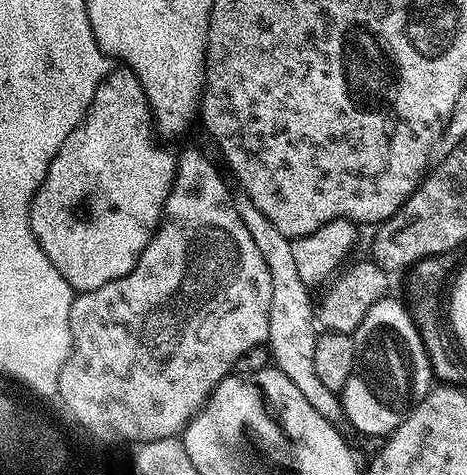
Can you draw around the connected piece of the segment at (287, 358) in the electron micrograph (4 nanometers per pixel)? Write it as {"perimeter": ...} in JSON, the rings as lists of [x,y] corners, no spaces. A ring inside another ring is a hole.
{"perimeter":[[[242,192],[234,195],[235,207],[245,224],[249,228],[249,236],[253,236],[253,244],[257,244],[257,252],[261,252],[261,260],[265,260],[265,268],[269,268],[271,273],[271,283],[273,284],[273,300],[269,308],[269,336],[266,345],[270,351],[270,361],[274,369],[285,372],[293,384],[297,384],[297,389],[301,391],[301,396],[321,412],[333,423],[338,423],[343,418],[343,404],[340,395],[334,390],[325,388],[321,384],[317,372],[313,372],[313,344],[317,333],[317,306],[311,302],[312,291],[301,284],[301,276],[297,272],[295,257],[293,257],[293,241],[286,238],[266,216],[261,216],[249,200],[249,196]]]}

